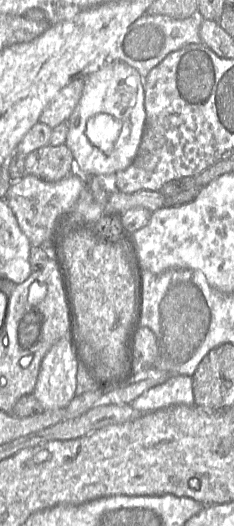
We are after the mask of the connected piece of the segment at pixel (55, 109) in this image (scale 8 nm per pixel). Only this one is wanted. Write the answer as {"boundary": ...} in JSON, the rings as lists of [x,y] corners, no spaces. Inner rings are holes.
{"boundary":[[[78,78],[63,87],[42,111],[39,122],[51,128],[65,123],[77,106],[85,84],[85,79]]]}

